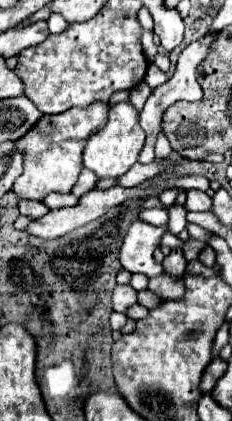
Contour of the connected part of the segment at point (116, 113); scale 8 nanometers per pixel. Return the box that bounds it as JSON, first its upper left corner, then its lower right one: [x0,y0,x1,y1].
[83,102,145,178]

